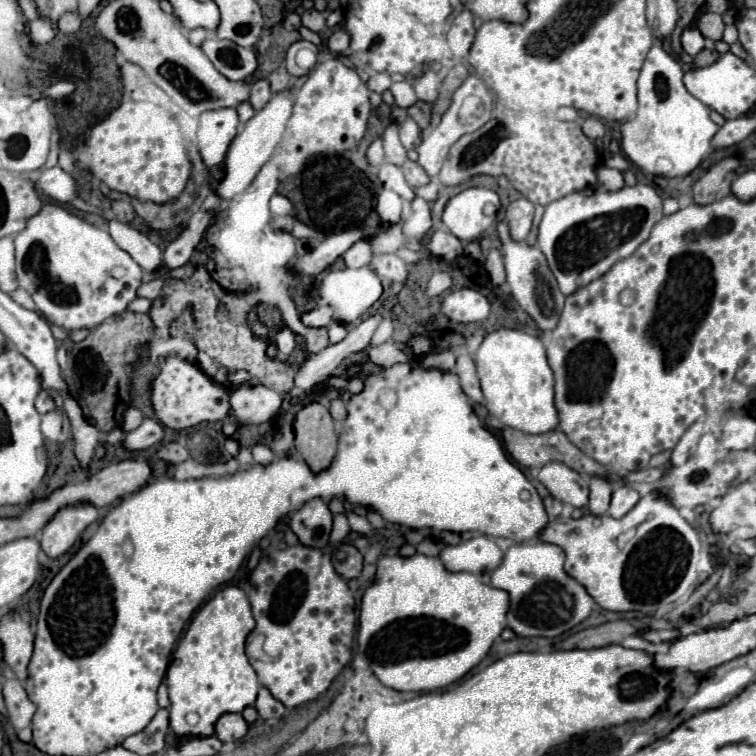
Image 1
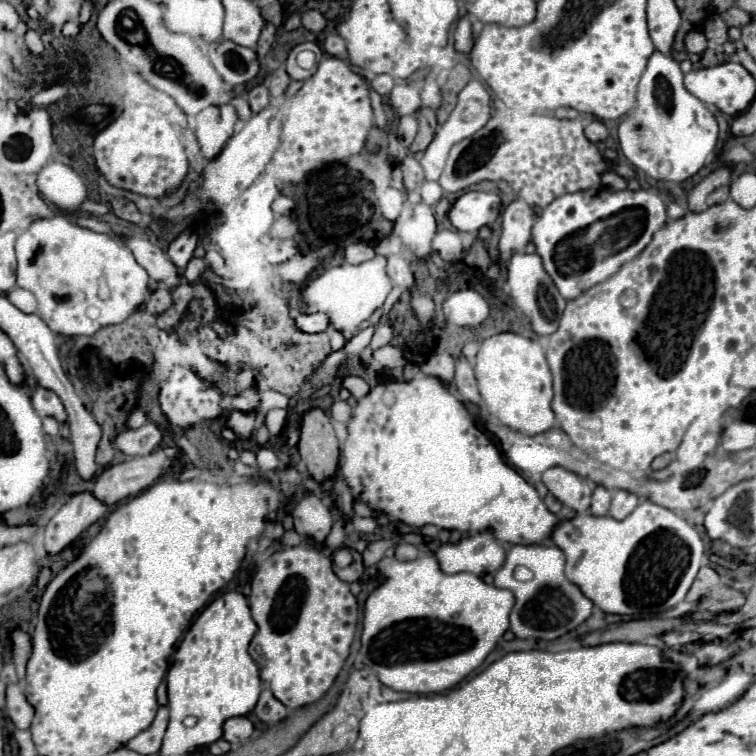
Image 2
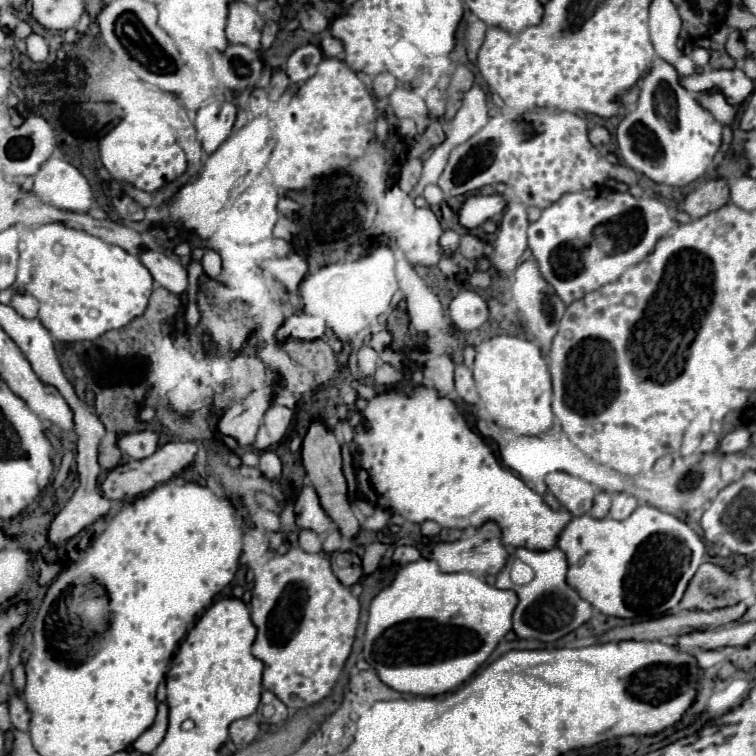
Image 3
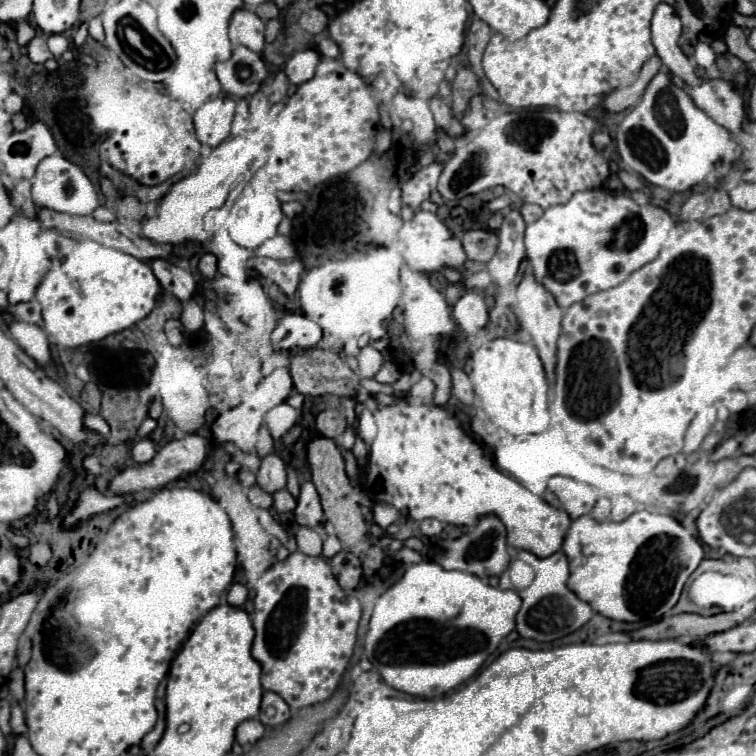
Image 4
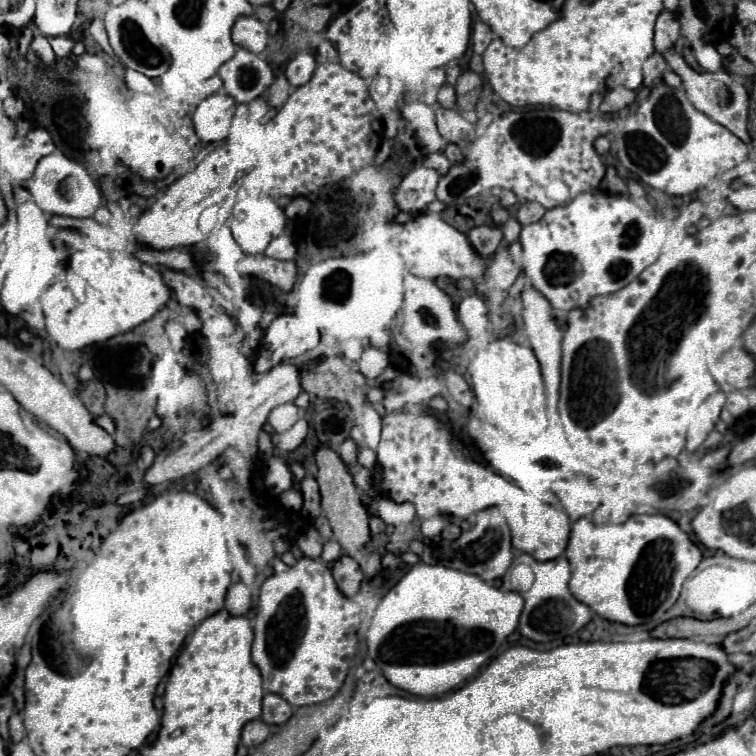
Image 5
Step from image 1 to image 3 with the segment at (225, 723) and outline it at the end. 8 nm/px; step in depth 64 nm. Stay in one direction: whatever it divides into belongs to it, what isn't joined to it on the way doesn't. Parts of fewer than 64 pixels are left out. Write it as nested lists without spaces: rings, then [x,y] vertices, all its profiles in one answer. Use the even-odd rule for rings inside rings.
[[[242,718],[242,720],[236,720],[230,728],[230,740],[236,744],[236,746],[248,746],[256,734],[258,734],[260,726],[254,718]]]

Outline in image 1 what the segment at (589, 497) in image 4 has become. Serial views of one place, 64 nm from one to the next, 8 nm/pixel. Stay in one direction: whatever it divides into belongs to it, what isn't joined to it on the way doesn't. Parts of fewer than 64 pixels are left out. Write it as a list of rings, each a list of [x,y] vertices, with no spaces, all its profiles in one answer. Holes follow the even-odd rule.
[[[546,464],[540,470],[538,480],[560,502],[572,504],[576,508],[584,508],[588,504],[590,480],[566,464]]]

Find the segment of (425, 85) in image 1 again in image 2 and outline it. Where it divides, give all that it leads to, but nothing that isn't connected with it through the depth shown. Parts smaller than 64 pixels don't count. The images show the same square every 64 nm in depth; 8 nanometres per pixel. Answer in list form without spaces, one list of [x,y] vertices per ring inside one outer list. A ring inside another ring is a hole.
[[[428,82],[422,90],[422,104],[432,108],[432,110],[438,110],[440,104],[442,104],[442,92],[440,92],[440,86],[436,82]]]

